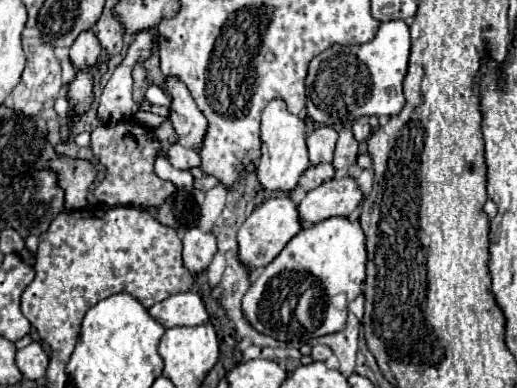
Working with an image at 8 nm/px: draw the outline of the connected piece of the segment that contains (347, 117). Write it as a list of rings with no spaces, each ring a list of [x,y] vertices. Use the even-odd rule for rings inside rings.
[[[404,20],[382,22],[376,38],[360,46],[330,46],[318,54],[306,74],[308,116],[324,126],[350,124],[364,116],[396,116],[404,108],[402,80],[408,72],[410,30]]]

